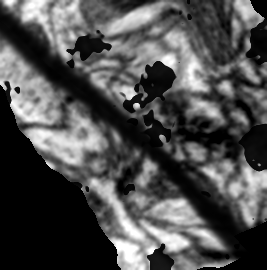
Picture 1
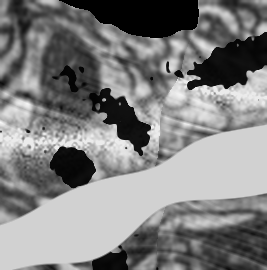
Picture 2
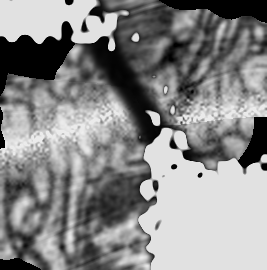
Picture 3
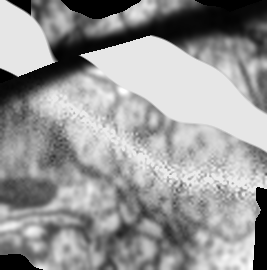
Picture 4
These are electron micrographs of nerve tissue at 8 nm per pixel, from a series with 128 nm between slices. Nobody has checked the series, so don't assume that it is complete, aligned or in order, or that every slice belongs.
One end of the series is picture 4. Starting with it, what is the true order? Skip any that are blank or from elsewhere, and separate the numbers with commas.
4, 1, 2, 3

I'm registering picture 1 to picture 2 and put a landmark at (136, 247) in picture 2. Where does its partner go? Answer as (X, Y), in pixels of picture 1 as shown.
(171, 119)

